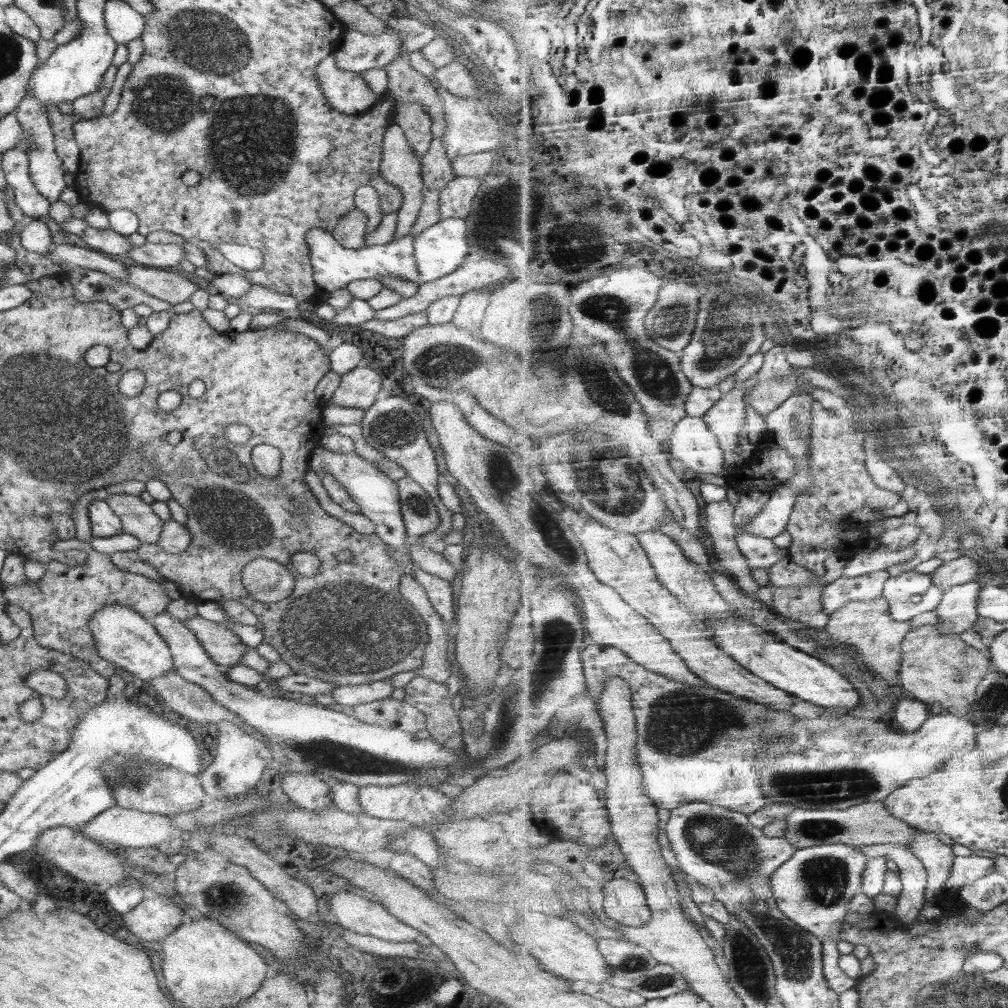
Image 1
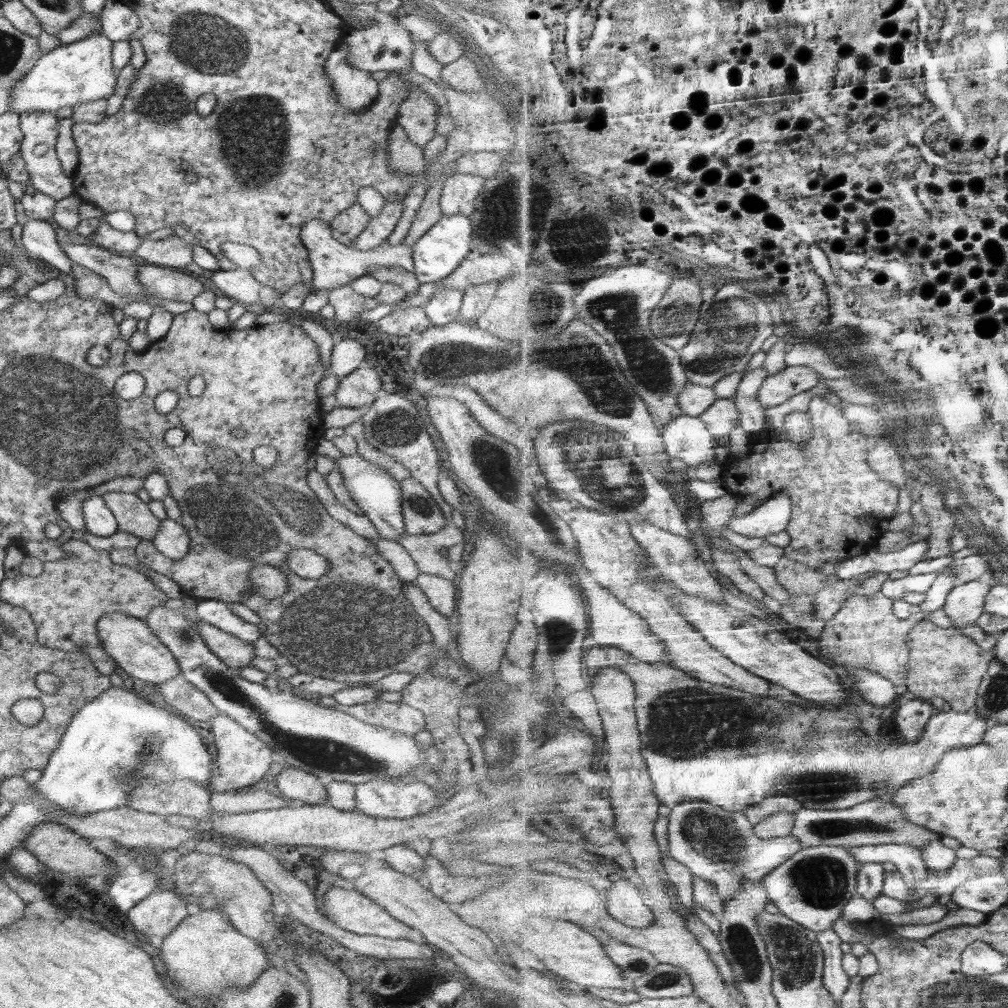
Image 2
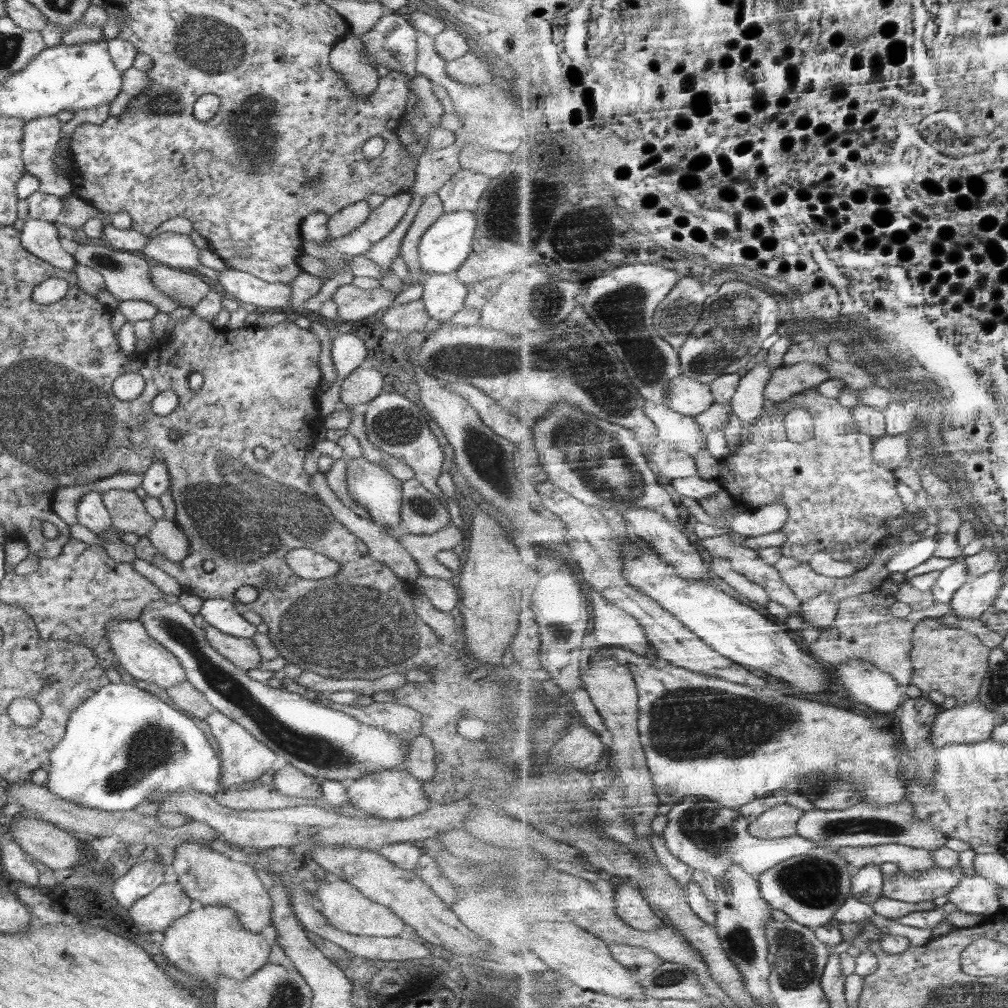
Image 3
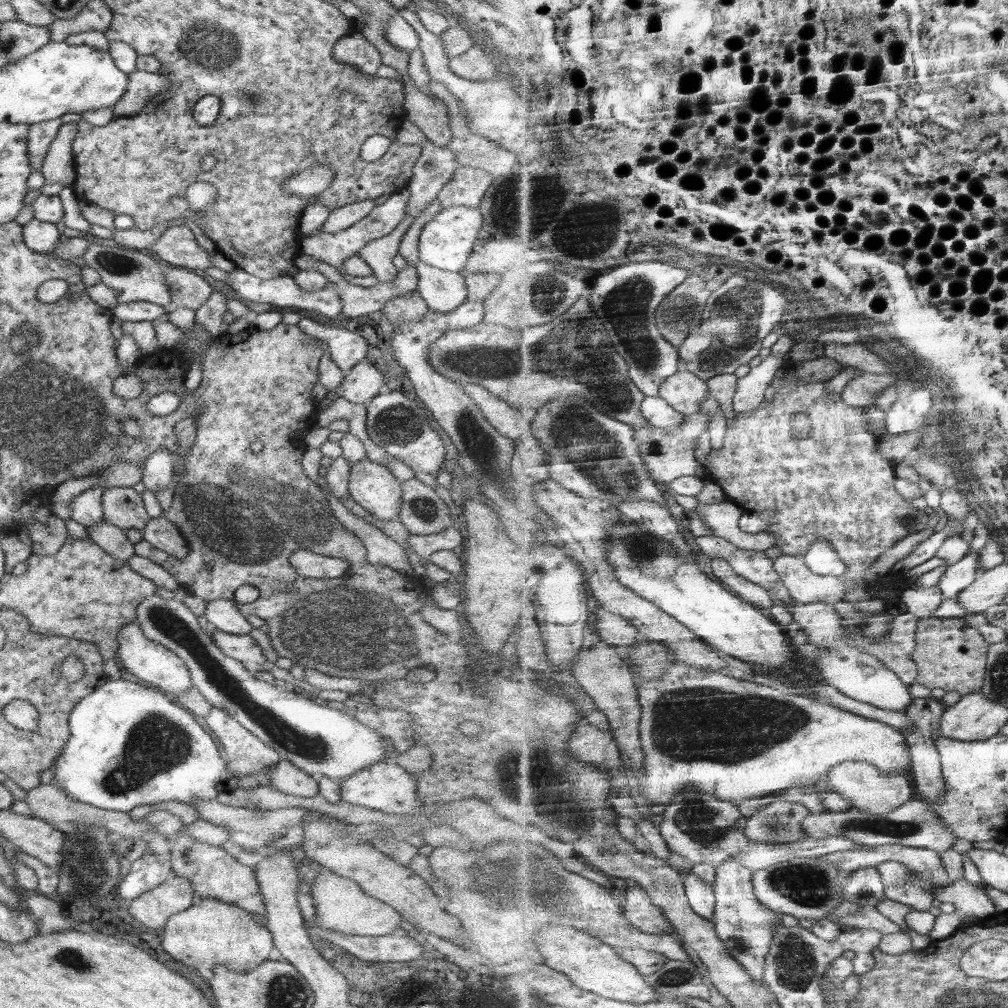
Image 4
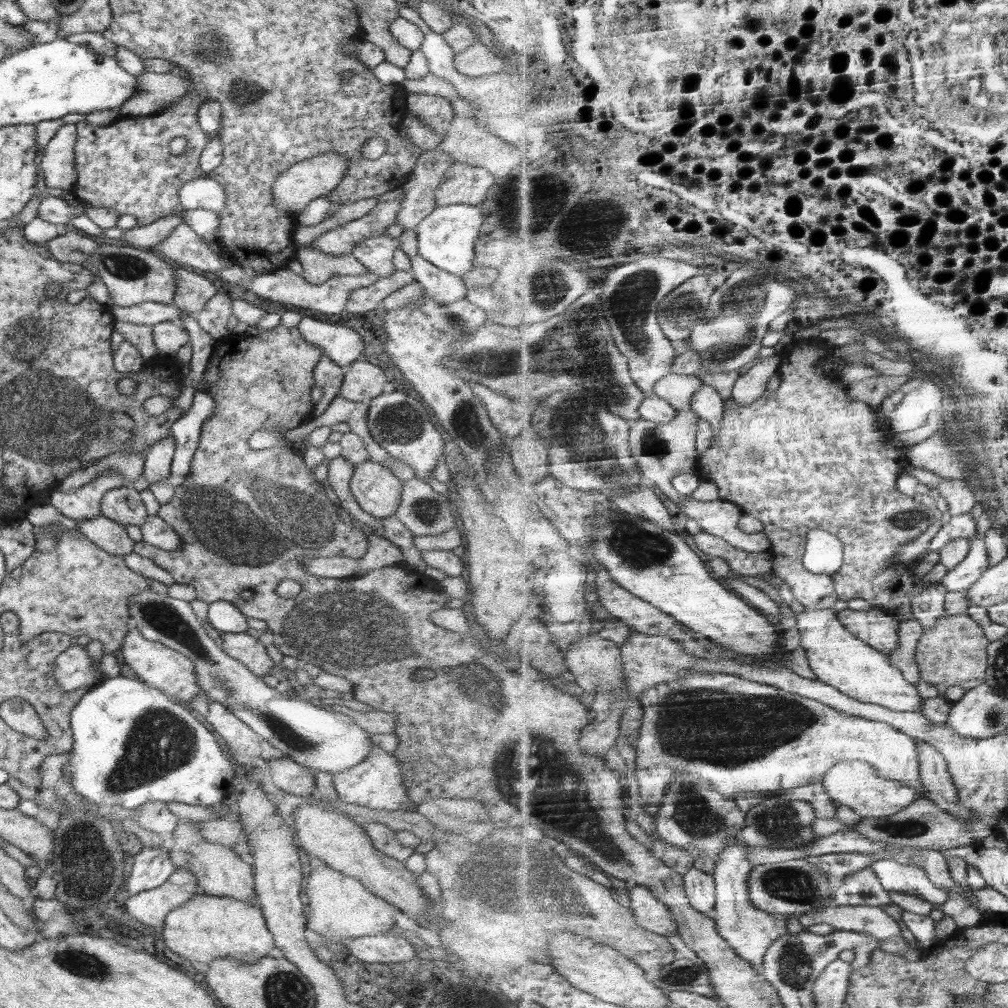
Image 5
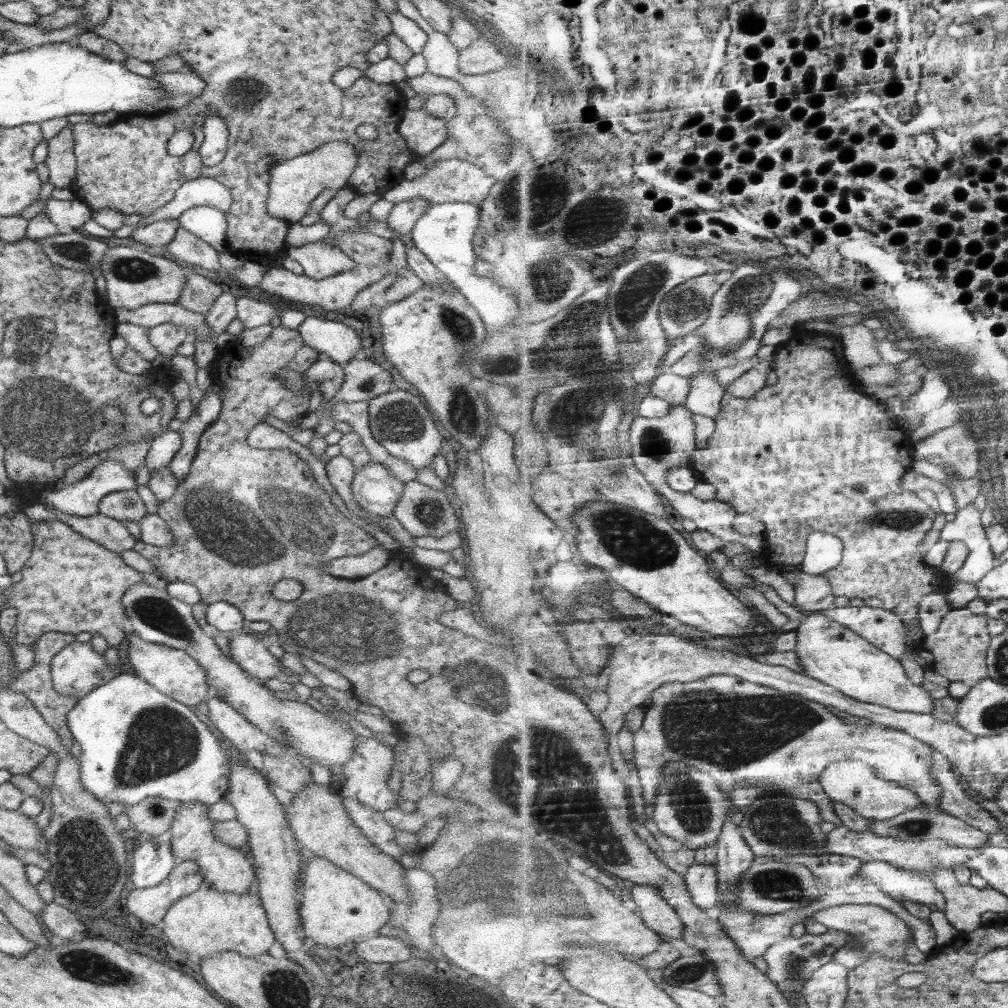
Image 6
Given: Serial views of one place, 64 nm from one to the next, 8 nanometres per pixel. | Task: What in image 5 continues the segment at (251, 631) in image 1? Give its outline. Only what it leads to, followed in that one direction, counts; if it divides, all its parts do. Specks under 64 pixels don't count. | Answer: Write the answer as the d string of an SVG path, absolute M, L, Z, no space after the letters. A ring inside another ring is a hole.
M214 601L209 604L208 622L221 633L245 633L248 618L230 601Z

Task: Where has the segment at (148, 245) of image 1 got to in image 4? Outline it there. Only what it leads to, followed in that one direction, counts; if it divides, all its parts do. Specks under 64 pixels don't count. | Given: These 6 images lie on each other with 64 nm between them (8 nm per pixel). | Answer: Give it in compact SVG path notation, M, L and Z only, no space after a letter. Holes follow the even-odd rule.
M186 225L166 229L147 252L172 267L204 270L213 265L211 256L196 243L194 233Z

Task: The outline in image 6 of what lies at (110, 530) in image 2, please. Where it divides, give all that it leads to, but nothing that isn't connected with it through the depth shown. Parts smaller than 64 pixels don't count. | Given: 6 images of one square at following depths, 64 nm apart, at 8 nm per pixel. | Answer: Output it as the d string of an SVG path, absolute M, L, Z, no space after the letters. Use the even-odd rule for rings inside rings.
M112 458L103 460L94 471L80 481L66 485L62 489L52 490L46 495L45 504L51 504L54 508L73 514L74 516L92 516L98 513L99 504L102 498L108 493L137 489L136 476L124 468L124 464L116 462Z

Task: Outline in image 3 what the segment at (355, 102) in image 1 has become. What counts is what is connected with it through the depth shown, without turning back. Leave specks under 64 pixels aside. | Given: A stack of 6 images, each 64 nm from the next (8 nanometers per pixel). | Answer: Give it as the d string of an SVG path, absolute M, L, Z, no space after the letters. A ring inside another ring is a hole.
M350 32L330 51L329 65L347 82L355 96L368 96L379 83L378 64L365 50L358 34Z

